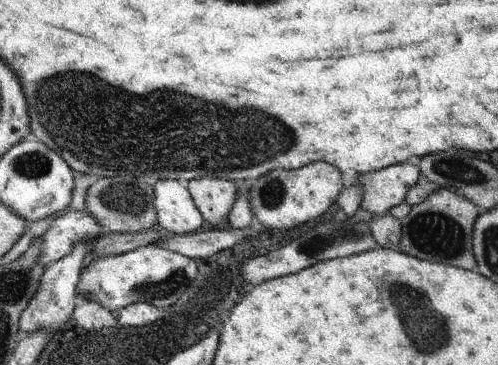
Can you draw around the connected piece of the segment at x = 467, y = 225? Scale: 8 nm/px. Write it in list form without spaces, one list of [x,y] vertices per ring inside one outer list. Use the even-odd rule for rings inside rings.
[[[439,187],[439,189],[433,190],[420,204],[412,206],[409,214],[402,219],[400,251],[428,262],[439,262],[453,265],[453,267],[457,266],[463,269],[471,269],[471,271],[479,271],[477,269],[477,257],[473,257],[473,223],[479,217],[479,210],[471,200],[461,197],[457,193],[451,193],[449,189]]]

